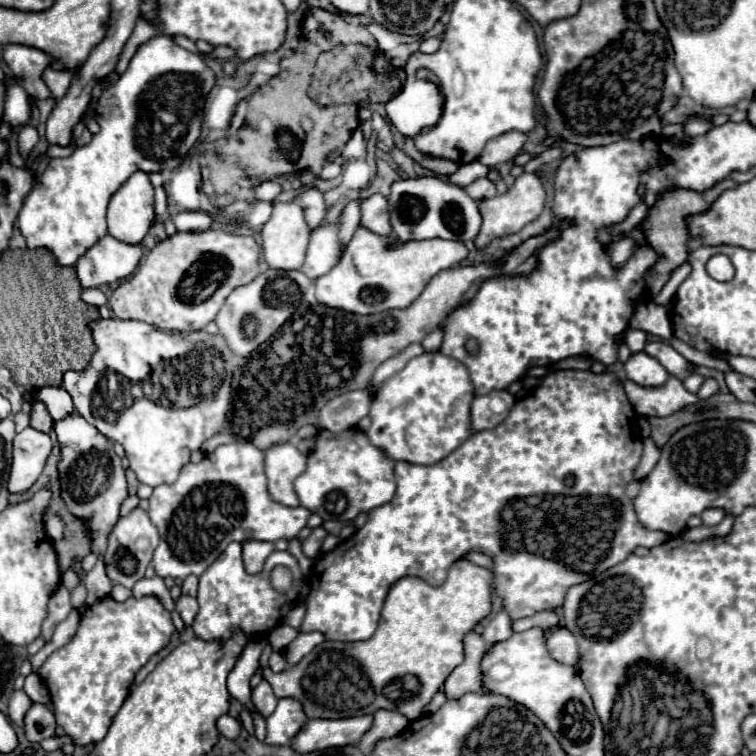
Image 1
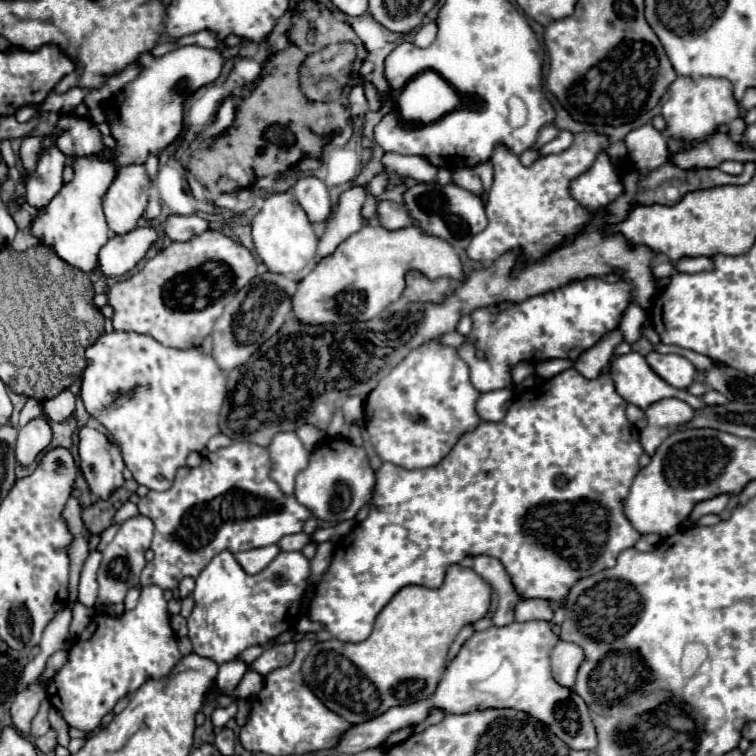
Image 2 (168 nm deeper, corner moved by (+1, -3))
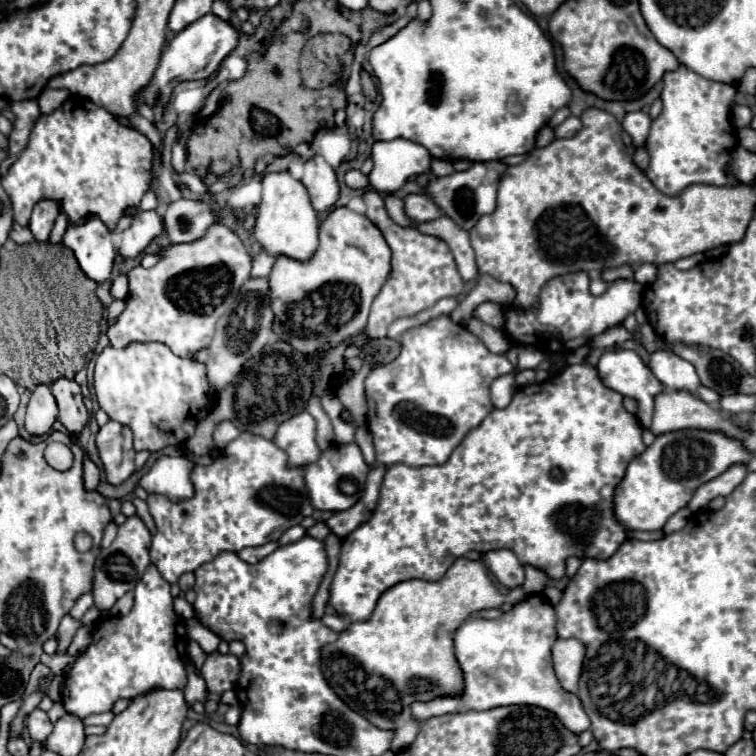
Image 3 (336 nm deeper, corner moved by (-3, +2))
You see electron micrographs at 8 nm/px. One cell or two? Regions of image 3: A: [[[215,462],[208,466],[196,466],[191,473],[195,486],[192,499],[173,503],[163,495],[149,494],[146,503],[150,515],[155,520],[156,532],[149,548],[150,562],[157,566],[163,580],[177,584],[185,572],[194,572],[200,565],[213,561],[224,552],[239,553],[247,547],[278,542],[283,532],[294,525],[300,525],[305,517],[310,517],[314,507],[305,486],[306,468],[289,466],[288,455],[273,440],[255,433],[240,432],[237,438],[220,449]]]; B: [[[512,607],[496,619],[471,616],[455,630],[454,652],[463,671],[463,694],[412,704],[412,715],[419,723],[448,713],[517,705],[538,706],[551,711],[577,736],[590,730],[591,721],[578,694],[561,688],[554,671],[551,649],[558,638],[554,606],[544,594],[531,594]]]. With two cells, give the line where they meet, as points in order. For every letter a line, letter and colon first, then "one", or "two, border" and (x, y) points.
A: one
B: one

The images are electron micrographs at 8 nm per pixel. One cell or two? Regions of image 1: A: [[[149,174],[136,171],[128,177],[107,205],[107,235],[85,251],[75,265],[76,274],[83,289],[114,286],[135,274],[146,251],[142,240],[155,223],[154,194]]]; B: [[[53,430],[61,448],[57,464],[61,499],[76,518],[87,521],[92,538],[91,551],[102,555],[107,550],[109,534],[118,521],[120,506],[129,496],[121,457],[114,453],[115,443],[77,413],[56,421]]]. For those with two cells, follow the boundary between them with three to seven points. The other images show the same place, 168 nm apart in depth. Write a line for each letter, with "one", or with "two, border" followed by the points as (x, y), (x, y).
A: two, border (107, 234), (109, 233), (123, 242), (132, 244), (140, 242)
B: one

